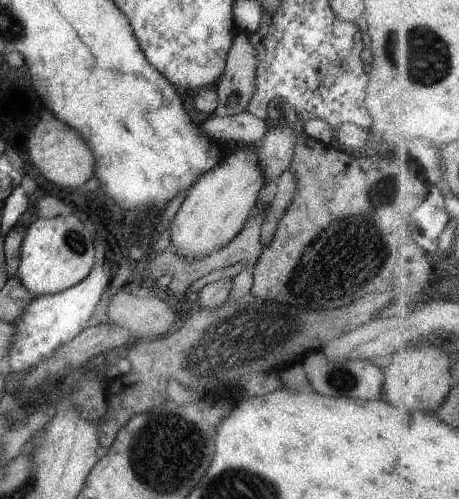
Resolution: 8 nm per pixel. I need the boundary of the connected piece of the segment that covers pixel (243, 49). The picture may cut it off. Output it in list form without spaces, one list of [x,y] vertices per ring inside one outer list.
[[[236,31],[223,73],[214,84],[218,104],[213,113],[229,117],[245,112],[255,89],[256,53],[246,32]]]

